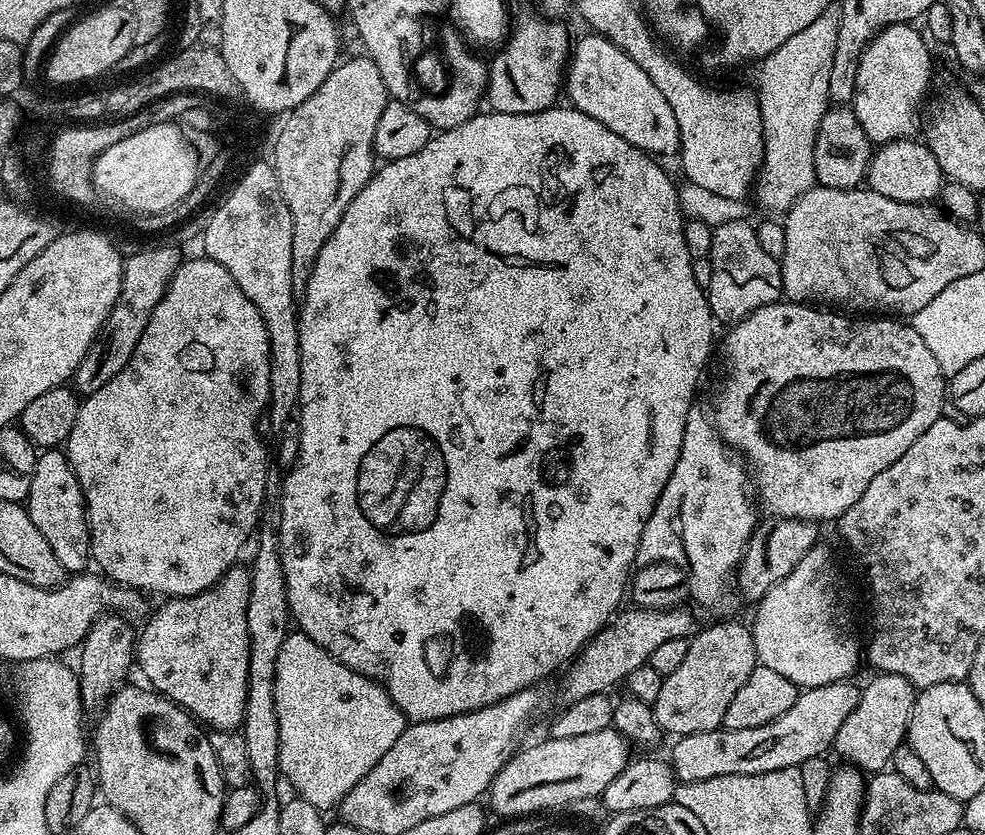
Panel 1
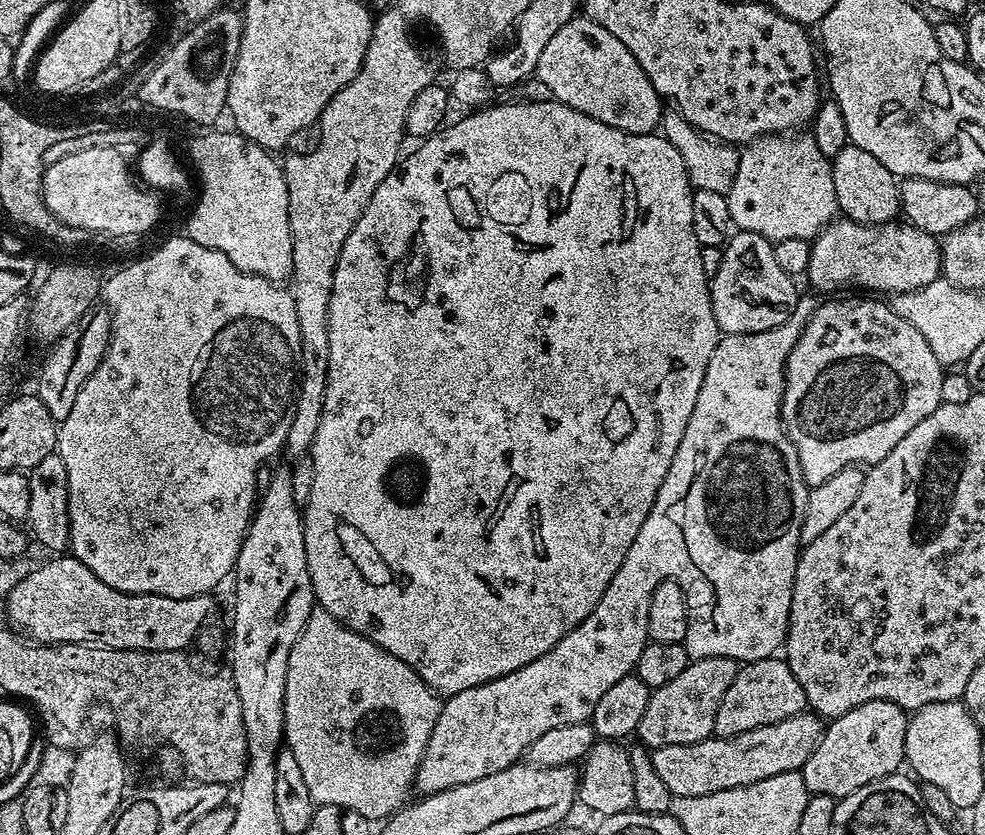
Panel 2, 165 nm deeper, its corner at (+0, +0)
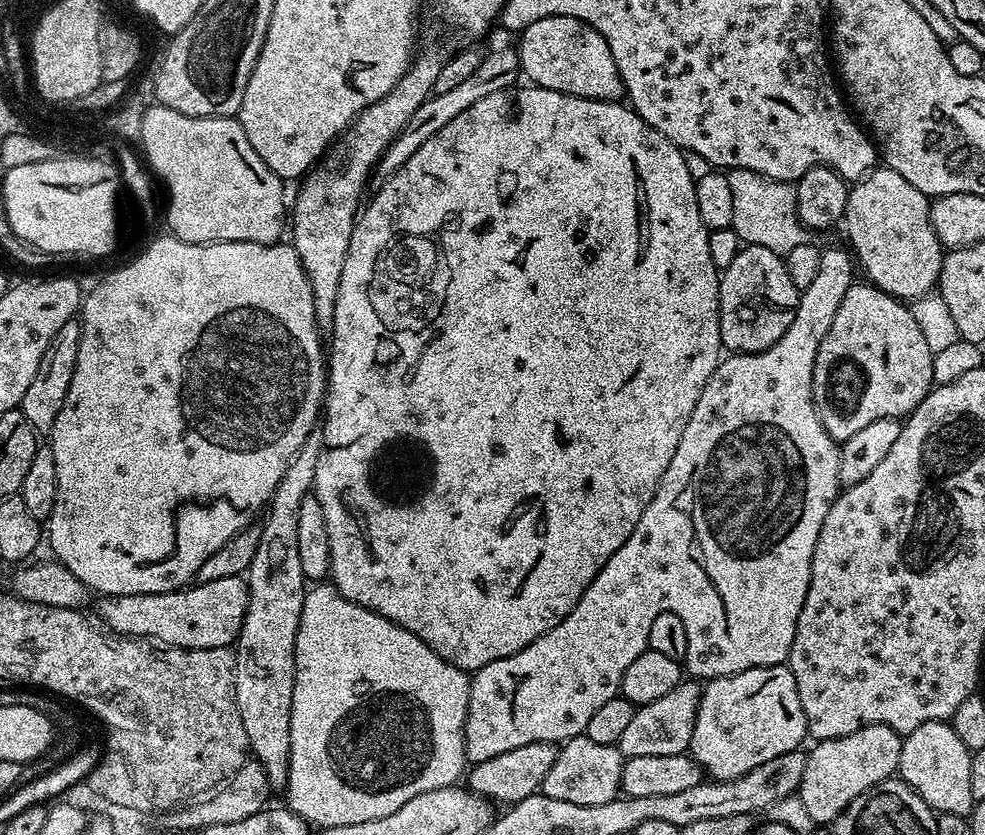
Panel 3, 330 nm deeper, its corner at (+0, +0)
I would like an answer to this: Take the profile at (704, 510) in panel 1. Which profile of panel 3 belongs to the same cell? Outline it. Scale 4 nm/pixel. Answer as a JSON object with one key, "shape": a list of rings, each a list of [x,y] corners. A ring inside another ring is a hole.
{"shape":[[[847,247],[844,248],[823,249],[818,278],[814,278],[814,282],[810,282],[810,286],[801,291],[800,305],[796,308],[794,322],[790,330],[786,330],[786,334],[782,334],[782,338],[774,342],[774,346],[770,346],[764,352],[737,352],[725,355],[721,359],[714,374],[710,374],[710,382],[706,382],[702,395],[698,397],[698,406],[694,406],[694,414],[690,414],[690,422],[686,422],[686,430],[682,430],[682,438],[678,438],[678,450],[674,450],[674,458],[670,458],[670,466],[666,466],[666,474],[662,474],[650,506],[642,510],[642,518],[638,518],[634,534],[630,534],[630,538],[626,538],[626,542],[611,556],[606,566],[598,570],[594,582],[590,582],[578,606],[574,606],[574,610],[570,610],[567,618],[558,626],[554,626],[554,630],[542,634],[542,638],[518,650],[518,654],[498,658],[471,673],[472,685],[468,717],[464,723],[464,738],[466,756],[472,764],[486,762],[486,758],[495,758],[498,754],[506,754],[506,750],[518,750],[518,746],[530,746],[530,742],[559,745],[565,740],[585,735],[590,726],[590,718],[594,718],[594,714],[607,700],[618,695],[620,683],[630,662],[634,662],[638,654],[649,651],[650,626],[654,626],[654,618],[658,618],[660,612],[673,612],[675,616],[682,618],[682,626],[686,626],[689,649],[694,656],[696,652],[698,659],[704,660],[697,666],[695,675],[704,676],[705,681],[712,680],[715,676],[733,676],[742,670],[774,666],[787,661],[798,626],[798,614],[802,614],[802,606],[806,602],[810,586],[814,546],[818,542],[822,522],[826,522],[826,514],[842,488],[841,445],[834,438],[830,438],[830,434],[818,418],[812,401],[812,379],[818,358],[818,346],[822,346],[822,338],[826,338],[826,330],[830,330],[830,322],[834,322],[834,314],[838,314],[838,306],[842,306],[842,298],[846,298],[846,290],[850,290],[854,282],[854,256]]]}

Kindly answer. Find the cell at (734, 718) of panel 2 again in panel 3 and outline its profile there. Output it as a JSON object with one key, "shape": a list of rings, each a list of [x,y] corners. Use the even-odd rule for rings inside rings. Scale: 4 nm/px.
{"shape":[[[787,663],[775,664],[774,666],[762,666],[761,668],[751,668],[742,670],[733,676],[715,676],[703,685],[700,694],[700,705],[698,706],[698,718],[694,724],[694,734],[692,735],[692,747],[690,755],[692,759],[698,761],[701,769],[713,780],[732,780],[736,776],[746,774],[754,770],[754,766],[762,766],[762,762],[770,762],[778,758],[778,754],[797,751],[801,747],[800,743],[806,740],[808,727],[806,726],[806,714],[802,710],[802,698],[798,698],[798,682],[794,682],[794,674],[789,670]]]}

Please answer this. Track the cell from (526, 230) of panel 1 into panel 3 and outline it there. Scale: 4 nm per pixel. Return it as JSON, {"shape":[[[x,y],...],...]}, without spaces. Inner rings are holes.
{"shape":[[[535,86],[520,87],[495,92],[490,94],[490,98],[482,98],[482,102],[474,102],[474,106],[462,110],[462,114],[454,118],[454,122],[442,126],[442,130],[438,130],[438,134],[430,138],[430,142],[425,142],[414,153],[413,160],[402,166],[402,170],[387,177],[383,181],[384,185],[377,190],[376,197],[372,201],[369,199],[366,207],[357,215],[342,266],[340,289],[330,329],[332,348],[330,344],[330,351],[326,356],[326,407],[322,412],[324,447],[320,449],[320,465],[314,485],[314,495],[322,506],[322,514],[326,514],[328,519],[331,583],[350,602],[380,616],[389,617],[395,624],[401,624],[406,630],[414,632],[422,642],[426,642],[426,646],[430,646],[430,650],[434,650],[443,660],[469,674],[498,658],[518,654],[518,650],[530,646],[530,642],[554,630],[554,626],[561,624],[570,610],[578,606],[582,594],[590,586],[590,582],[594,582],[598,570],[602,570],[602,566],[606,566],[606,562],[626,542],[626,538],[634,534],[634,526],[638,526],[642,510],[650,506],[654,490],[662,474],[666,474],[666,466],[670,466],[674,450],[678,450],[678,438],[682,438],[682,430],[686,430],[686,422],[690,422],[690,414],[694,414],[694,406],[698,406],[698,397],[702,395],[706,382],[710,382],[710,374],[714,374],[722,359],[720,272],[714,266],[714,258],[710,258],[709,229],[703,224],[699,213],[698,198],[695,197],[696,181],[687,170],[685,153],[671,144],[658,130],[650,127],[627,103],[578,98],[562,94],[558,90]],[[558,148],[588,148],[588,156],[584,156],[584,196],[571,210],[570,156],[558,152]]]}

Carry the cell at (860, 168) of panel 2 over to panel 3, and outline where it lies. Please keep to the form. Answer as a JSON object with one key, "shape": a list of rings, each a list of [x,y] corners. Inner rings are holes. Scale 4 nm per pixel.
{"shape":[[[877,166],[849,187],[848,201],[844,211],[842,228],[848,231],[847,243],[855,259],[864,267],[869,281],[886,294],[895,296],[901,302],[919,300],[939,285],[942,262],[946,255],[938,234],[930,222],[930,200],[921,190],[906,182],[901,174],[887,166]]]}

